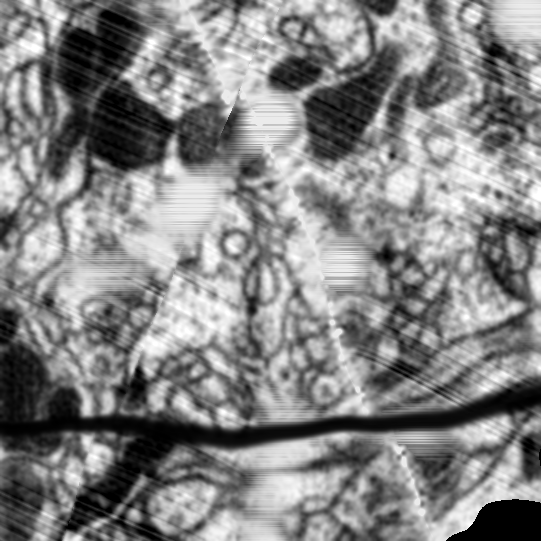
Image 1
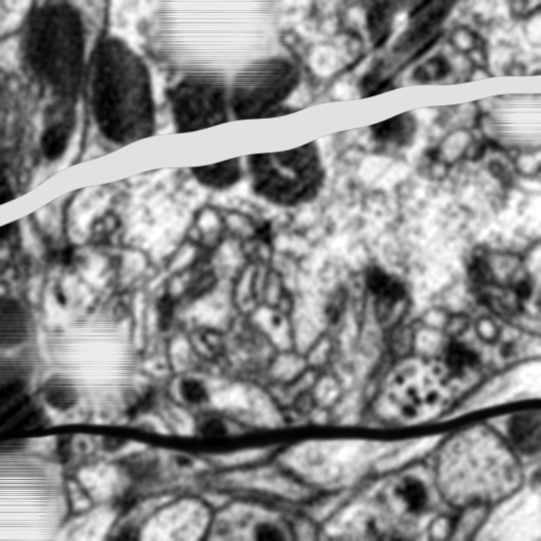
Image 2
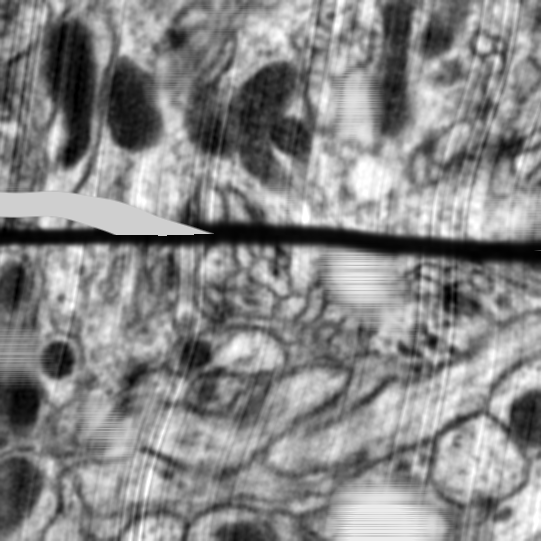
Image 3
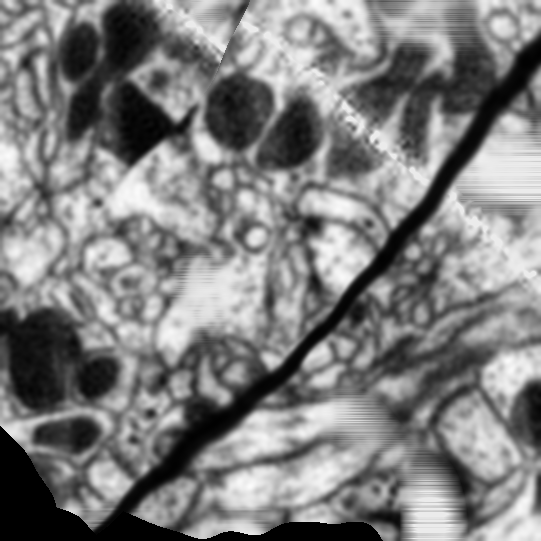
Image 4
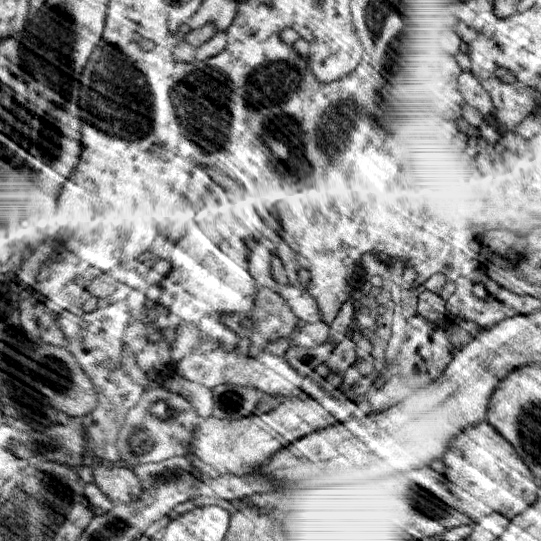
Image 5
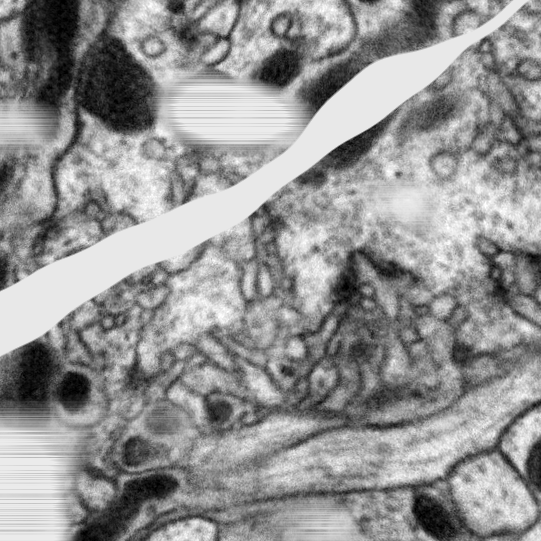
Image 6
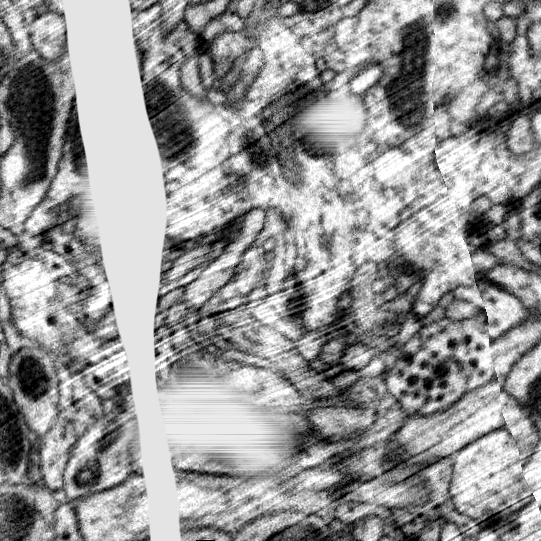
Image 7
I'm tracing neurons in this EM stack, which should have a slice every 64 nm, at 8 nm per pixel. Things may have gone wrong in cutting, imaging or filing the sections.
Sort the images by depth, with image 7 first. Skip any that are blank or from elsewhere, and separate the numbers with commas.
7, 3, 2, 5, 6, 1, 4

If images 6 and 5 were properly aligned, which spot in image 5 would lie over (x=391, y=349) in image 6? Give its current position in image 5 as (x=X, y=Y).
(x=396, y=327)

